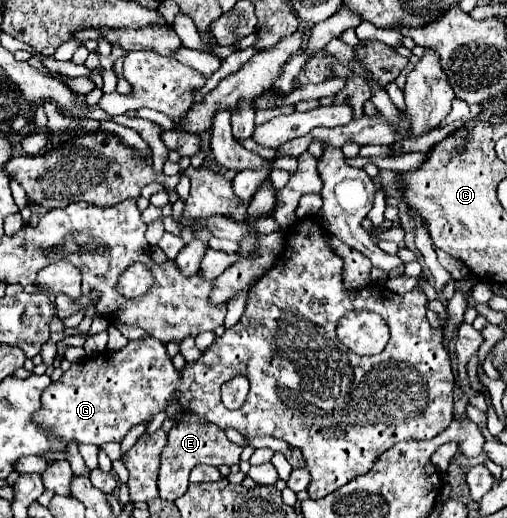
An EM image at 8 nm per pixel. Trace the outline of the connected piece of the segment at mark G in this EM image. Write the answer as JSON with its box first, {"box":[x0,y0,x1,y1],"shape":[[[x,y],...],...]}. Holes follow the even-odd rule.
{"box":[31,221,455,499],"shape":[[[307,221],[307,223],[299,223],[299,233],[301,233],[301,239],[286,239],[285,253],[283,253],[283,259],[279,263],[275,263],[275,267],[271,271],[267,271],[267,275],[263,275],[263,279],[259,279],[259,283],[255,283],[255,287],[251,287],[249,291],[249,301],[245,305],[245,313],[241,315],[241,319],[237,321],[235,327],[227,329],[223,333],[223,337],[215,339],[215,343],[199,357],[199,361],[195,363],[187,363],[183,373],[179,373],[167,351],[165,351],[165,345],[159,341],[159,339],[153,339],[153,337],[147,337],[147,339],[139,339],[139,341],[129,341],[121,351],[103,351],[99,355],[93,355],[93,357],[85,357],[77,363],[73,363],[63,375],[59,381],[53,381],[51,387],[47,387],[41,395],[41,409],[35,411],[35,415],[31,417],[31,421],[39,427],[45,429],[47,437],[51,441],[61,441],[61,443],[71,443],[71,441],[77,441],[79,445],[81,443],[91,443],[91,445],[103,445],[103,443],[109,443],[109,441],[123,441],[123,437],[127,435],[127,431],[141,423],[141,421],[147,421],[147,419],[153,419],[159,411],[165,411],[169,401],[175,397],[175,391],[181,391],[181,395],[177,397],[179,403],[181,403],[181,409],[189,409],[189,411],[195,411],[197,415],[203,415],[203,419],[219,425],[221,429],[227,429],[227,427],[235,427],[241,435],[249,435],[249,437],[255,437],[255,435],[271,435],[275,439],[283,439],[287,445],[295,447],[295,449],[301,449],[303,457],[305,457],[305,465],[311,473],[311,483],[307,485],[307,493],[311,499],[321,499],[325,495],[329,495],[331,491],[343,487],[345,483],[349,483],[353,477],[359,477],[363,473],[367,473],[373,463],[377,461],[377,457],[391,449],[395,443],[403,441],[403,439],[433,439],[435,435],[439,435],[443,429],[447,429],[447,425],[451,423],[453,419],[453,383],[455,383],[455,377],[453,377],[453,371],[451,371],[451,361],[449,361],[449,353],[447,353],[447,347],[443,345],[443,333],[435,327],[429,325],[425,313],[427,313],[427,297],[425,293],[415,287],[413,291],[405,293],[405,295],[397,295],[393,291],[389,291],[385,285],[367,285],[359,291],[349,291],[345,285],[343,285],[343,277],[341,277],[341,269],[343,269],[343,261],[333,253],[331,245],[329,245],[329,237],[325,235],[325,231],[317,225],[317,221]],[[351,309],[367,309],[367,311],[375,311],[379,313],[389,329],[391,329],[391,339],[385,347],[383,353],[375,355],[375,357],[359,357],[355,355],[353,351],[345,349],[337,335],[335,335],[335,327],[337,327],[337,321],[345,315],[345,311],[351,311]],[[237,375],[243,375],[249,379],[249,395],[245,399],[245,403],[237,409],[237,411],[229,411],[225,409],[225,405],[221,403],[221,385],[231,381],[233,377]]]}

